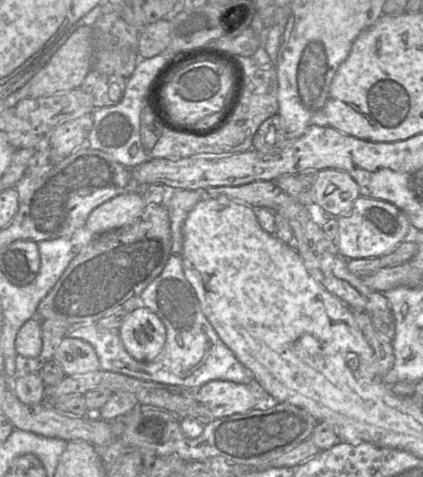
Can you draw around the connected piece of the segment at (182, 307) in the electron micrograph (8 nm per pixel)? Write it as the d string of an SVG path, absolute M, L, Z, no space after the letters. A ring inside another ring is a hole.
M167 189L168 196L164 200L164 206L168 209L171 222L171 254L160 275L140 295L144 306L155 312L166 328L166 342L160 355L151 362L137 361L126 351L118 331L102 330L96 323L71 326L66 337L88 342L94 348L99 359L100 370L103 371L192 389L198 389L214 380L247 384L253 379L251 372L239 362L220 339L202 312L196 293L184 274L181 257L184 240L183 225L189 212L206 197L206 191Z

